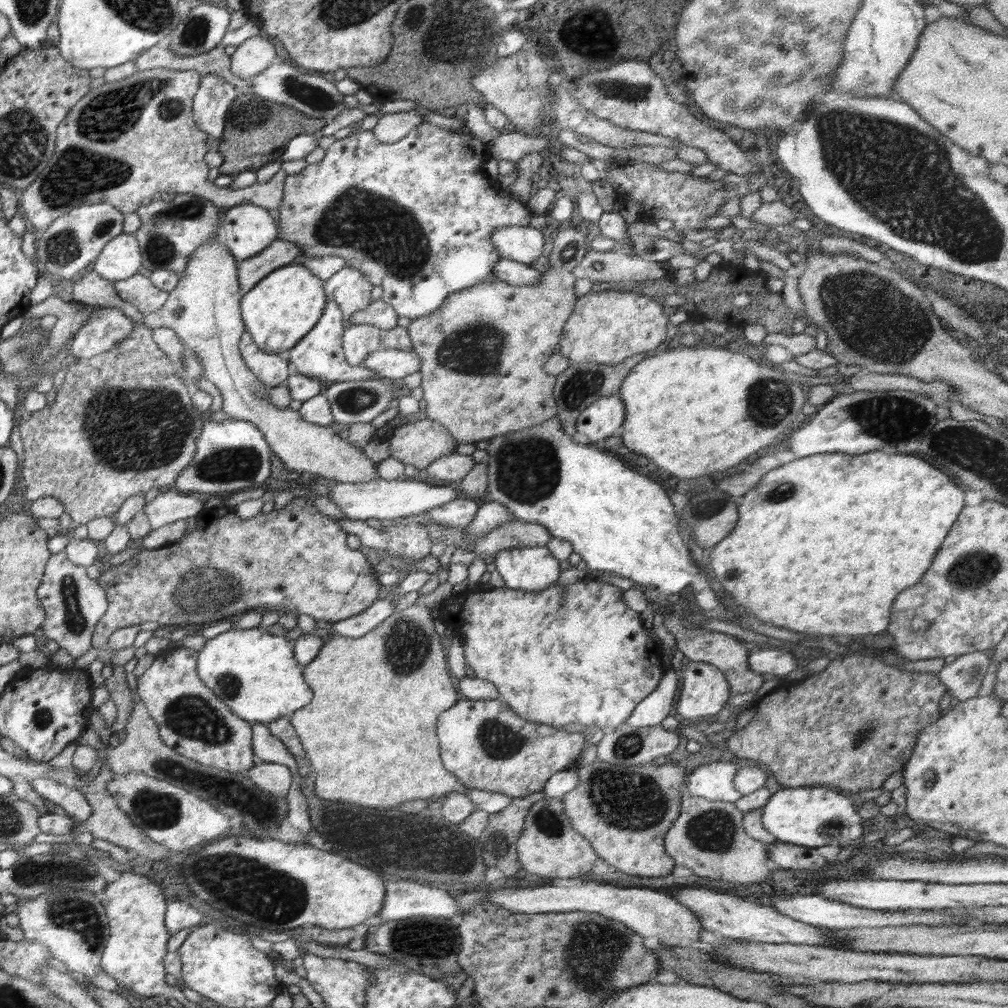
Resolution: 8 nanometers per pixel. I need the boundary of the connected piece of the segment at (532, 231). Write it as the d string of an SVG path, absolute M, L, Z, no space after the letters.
M532 224L498 229L493 234L493 243L503 258L515 260L529 267L544 252L542 232Z

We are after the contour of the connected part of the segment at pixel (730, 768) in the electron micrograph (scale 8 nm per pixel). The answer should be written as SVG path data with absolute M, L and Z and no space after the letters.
M715 761L700 765L684 779L684 791L707 800L736 803L742 794L734 789L734 775L738 766L732 762Z

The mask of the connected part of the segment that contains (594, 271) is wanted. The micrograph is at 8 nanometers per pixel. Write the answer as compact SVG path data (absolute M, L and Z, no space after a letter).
M614 249L611 252L590 250L581 265L574 267L578 279L589 279L592 282L609 282L617 284L622 280L648 281L672 275L674 269L669 262L647 262L624 251Z

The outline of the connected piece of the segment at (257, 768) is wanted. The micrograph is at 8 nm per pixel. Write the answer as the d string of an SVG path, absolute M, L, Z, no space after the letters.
M281 763L256 764L246 775L258 788L278 798L287 797L293 786L292 771Z

